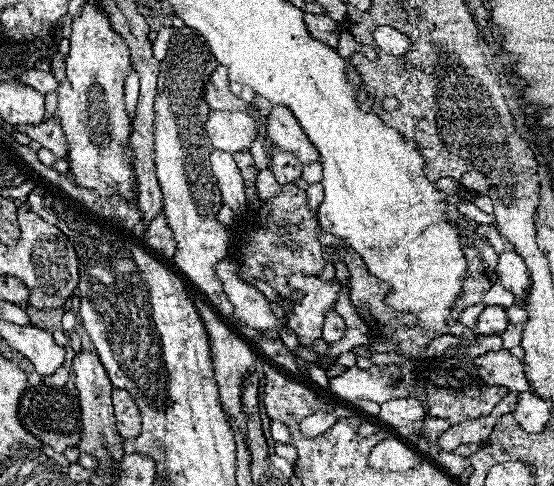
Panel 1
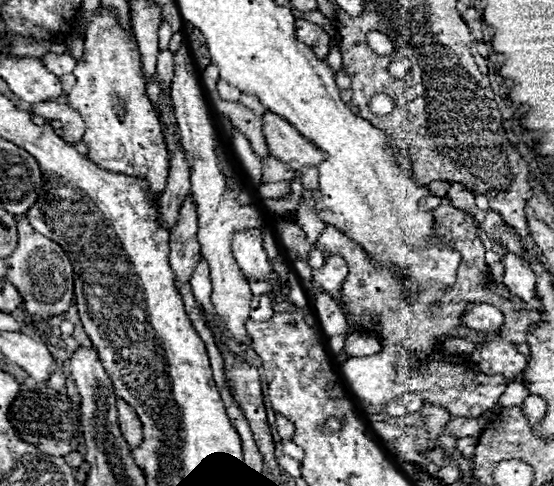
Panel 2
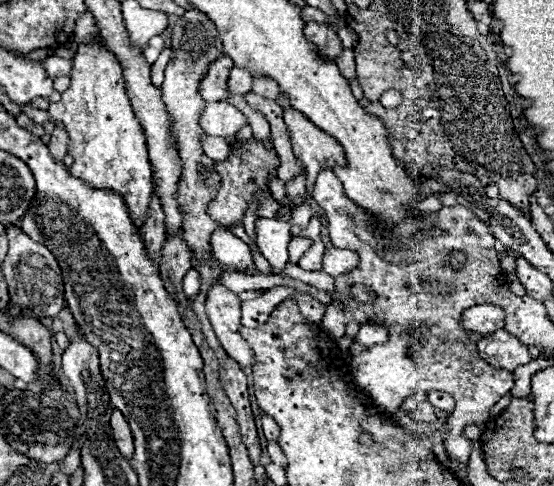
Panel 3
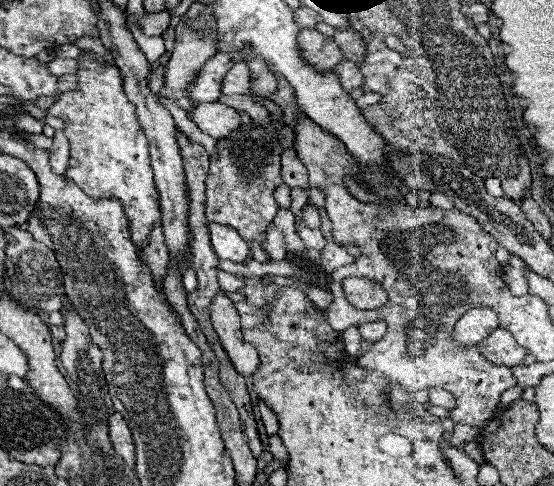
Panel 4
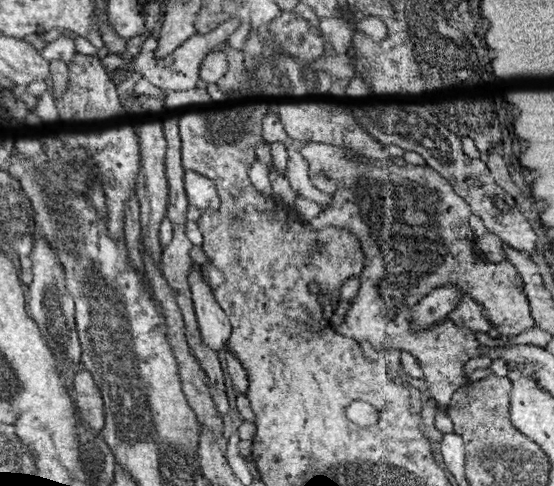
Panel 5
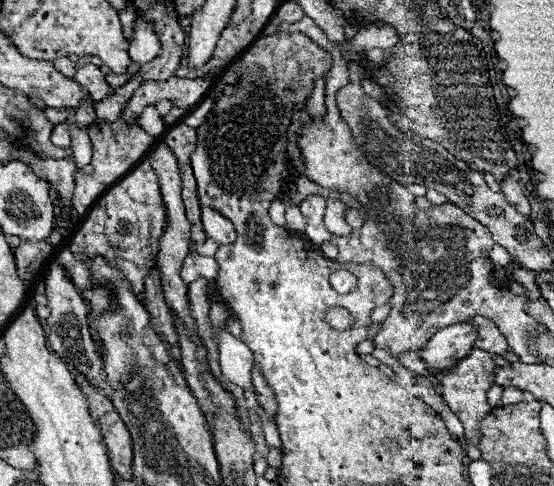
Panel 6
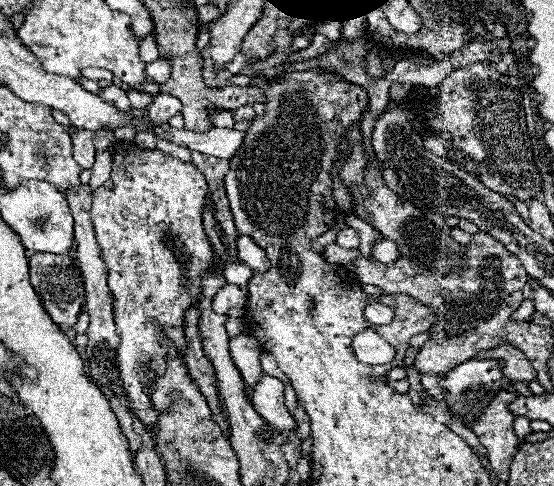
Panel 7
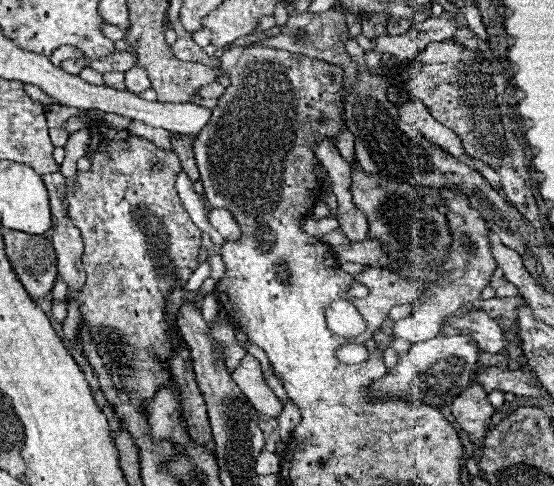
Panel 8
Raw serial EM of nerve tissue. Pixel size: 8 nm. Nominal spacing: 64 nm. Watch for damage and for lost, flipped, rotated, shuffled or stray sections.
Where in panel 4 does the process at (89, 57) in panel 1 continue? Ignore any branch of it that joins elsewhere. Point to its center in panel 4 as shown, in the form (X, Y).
(114, 155)

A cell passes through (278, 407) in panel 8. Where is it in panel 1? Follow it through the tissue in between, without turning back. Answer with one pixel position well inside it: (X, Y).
(182, 153)

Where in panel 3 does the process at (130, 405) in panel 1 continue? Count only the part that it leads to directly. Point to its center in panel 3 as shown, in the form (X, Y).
(124, 440)

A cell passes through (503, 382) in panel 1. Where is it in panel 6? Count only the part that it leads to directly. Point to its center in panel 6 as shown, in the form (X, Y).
(488, 338)

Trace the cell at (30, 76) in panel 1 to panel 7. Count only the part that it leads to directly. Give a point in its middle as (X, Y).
(112, 95)

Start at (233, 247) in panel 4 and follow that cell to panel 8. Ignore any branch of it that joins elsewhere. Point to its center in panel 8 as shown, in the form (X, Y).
(222, 220)

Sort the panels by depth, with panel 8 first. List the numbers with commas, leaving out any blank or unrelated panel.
8, 7, 6, 5, 4, 3, 2, 1

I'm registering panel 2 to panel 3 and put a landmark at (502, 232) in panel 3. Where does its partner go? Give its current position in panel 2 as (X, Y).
(493, 237)

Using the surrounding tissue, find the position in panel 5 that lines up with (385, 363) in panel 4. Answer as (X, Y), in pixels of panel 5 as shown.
(355, 330)

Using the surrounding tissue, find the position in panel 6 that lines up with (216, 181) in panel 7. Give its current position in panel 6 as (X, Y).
(178, 147)

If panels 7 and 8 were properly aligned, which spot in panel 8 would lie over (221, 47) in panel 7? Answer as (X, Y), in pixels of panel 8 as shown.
(193, 23)

